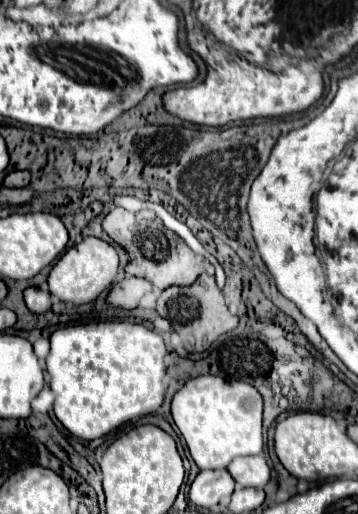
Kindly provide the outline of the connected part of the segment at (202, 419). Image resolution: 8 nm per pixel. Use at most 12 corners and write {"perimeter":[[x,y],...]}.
{"perimeter":[[192,378],[172,418],[200,470],[264,450],[262,396]]}

